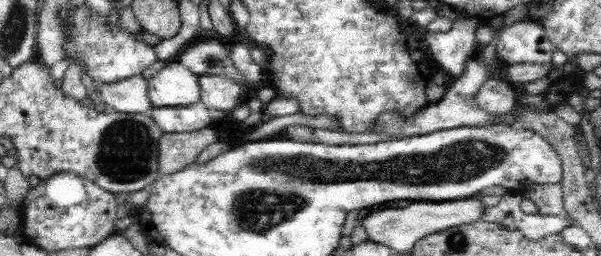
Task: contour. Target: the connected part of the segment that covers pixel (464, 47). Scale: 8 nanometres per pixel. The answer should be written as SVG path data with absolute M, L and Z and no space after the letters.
M458 17L453 21L452 27L448 32L425 32L425 42L431 55L437 62L438 68L447 74L449 79L458 77L465 68L465 65L471 58L475 58L475 53L480 45L475 40L475 32L482 21L473 17Z

